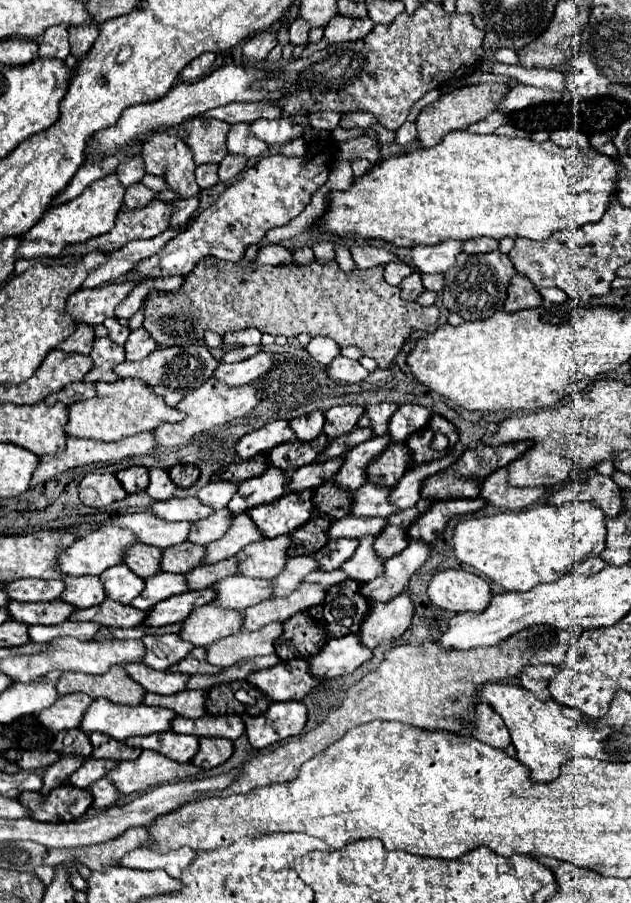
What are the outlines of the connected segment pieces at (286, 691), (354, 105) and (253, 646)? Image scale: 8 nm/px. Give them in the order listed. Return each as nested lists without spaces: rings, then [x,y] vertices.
[[[292,659],[252,673],[248,677],[248,683],[260,689],[270,701],[300,701],[312,687],[320,683],[320,679],[314,679],[308,673],[306,661]]]
[[[426,1],[412,15],[402,13],[390,25],[376,25],[366,37],[358,41],[334,43],[322,51],[316,51],[306,59],[296,59],[286,63],[282,69],[274,71],[272,79],[258,81],[254,89],[266,89],[266,91],[284,89],[286,95],[284,99],[276,101],[276,105],[288,115],[298,115],[298,113],[306,115],[306,111],[308,113],[310,111],[336,111],[336,113],[370,111],[380,119],[380,123],[386,129],[398,131],[404,125],[412,105],[418,99],[422,99],[428,91],[442,87],[450,77],[470,73],[474,65],[480,61],[480,57],[488,55],[488,51],[482,49],[482,39],[484,39],[484,31],[472,23],[470,13],[464,13],[464,15],[446,13],[442,3],[436,5],[432,1]]]
[[[270,623],[258,631],[238,631],[206,649],[206,661],[216,667],[230,667],[246,657],[274,653],[274,641],[282,633],[282,623]]]

